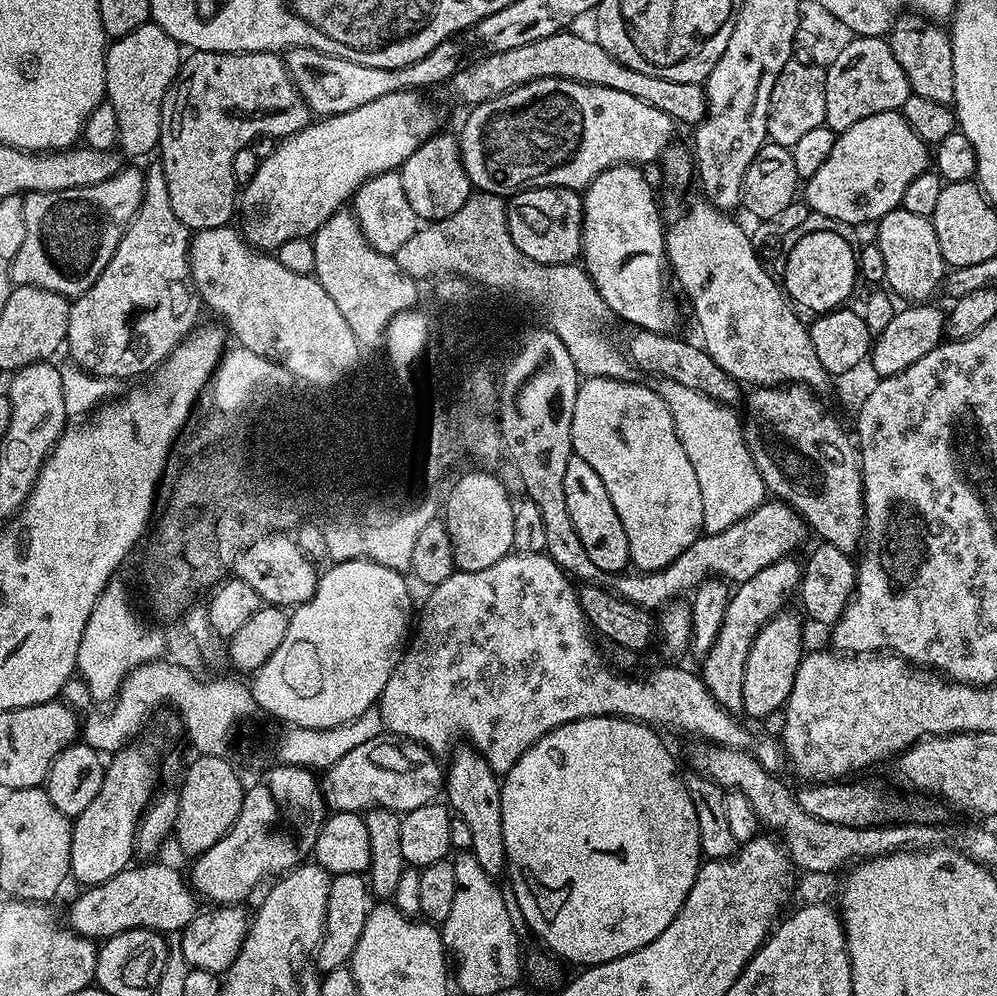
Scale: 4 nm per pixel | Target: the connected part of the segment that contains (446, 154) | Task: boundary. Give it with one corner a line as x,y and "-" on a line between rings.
437,134
431,136
398,170
402,178
402,190
414,206
414,214
424,222
450,217
462,208
468,197
474,192
464,164
460,161
460,145
457,137

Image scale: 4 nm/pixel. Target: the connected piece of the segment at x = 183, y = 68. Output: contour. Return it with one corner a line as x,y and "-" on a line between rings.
197,52
183,57
180,65
180,73
168,90
164,98
164,109
162,110
162,126
160,127
160,142
158,145
158,163
164,167
166,174
166,186
170,194
170,206
174,206
174,214
189,230
201,232
207,228
223,228
231,225
234,220
234,209
238,204
238,185
235,180
234,158
240,150
249,147
258,136
275,136
283,138
292,136
298,130
302,130
310,123
310,113
307,103
296,88
296,84
290,78
287,66
283,59
275,52

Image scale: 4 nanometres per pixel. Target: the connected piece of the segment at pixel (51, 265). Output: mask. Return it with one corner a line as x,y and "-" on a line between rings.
125,166
117,176
96,186
82,186
74,190
57,192
30,192
23,197
24,217
26,218
26,238
22,250
12,263
13,285
33,284
36,288
45,288
69,298
81,296
106,270
122,234
130,226
134,214
144,197
144,172
141,169

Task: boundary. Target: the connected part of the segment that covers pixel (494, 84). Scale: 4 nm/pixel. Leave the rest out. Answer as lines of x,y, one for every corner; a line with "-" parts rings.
572,30
555,32
550,38
538,38
538,42
526,42
526,46
514,46
514,50
484,54
481,60
473,64
465,63
452,75
450,89
454,99
461,100
467,106
475,106
538,78
576,80
580,84
622,90
622,94
634,94
634,98
642,98
642,102
654,106
654,110
670,114
672,121
680,123
681,120
689,126
699,124
706,111
706,97
701,85
670,82
670,78
630,70
630,66
618,62
606,50
602,50
595,39
575,36

